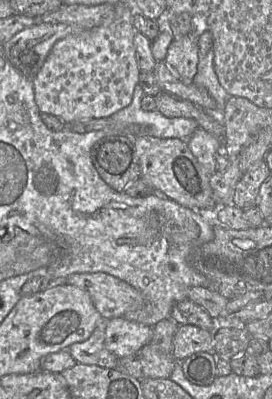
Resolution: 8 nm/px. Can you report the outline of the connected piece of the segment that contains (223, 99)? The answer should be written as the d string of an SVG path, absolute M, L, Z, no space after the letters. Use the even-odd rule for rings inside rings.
M213 50L199 55L197 73L194 77L193 83L206 88L209 94L216 101L217 108L207 111L215 117L219 117L219 115L222 115L226 103L231 95L229 95L229 93L220 84L215 72Z

